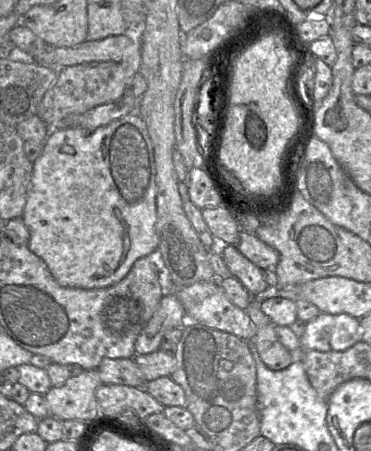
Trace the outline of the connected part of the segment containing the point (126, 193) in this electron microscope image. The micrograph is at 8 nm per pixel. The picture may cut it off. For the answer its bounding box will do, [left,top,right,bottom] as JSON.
[22,114,159,289]

